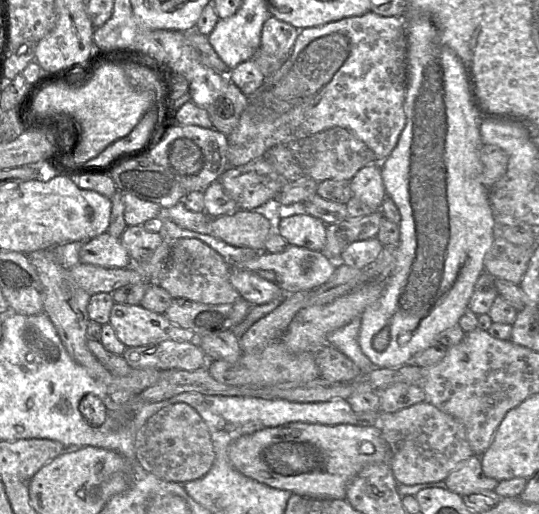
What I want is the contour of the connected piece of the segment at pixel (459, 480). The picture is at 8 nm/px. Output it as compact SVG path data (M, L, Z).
M475 454L451 471L444 481L447 489L460 496L494 490L499 483L483 473L480 456Z

